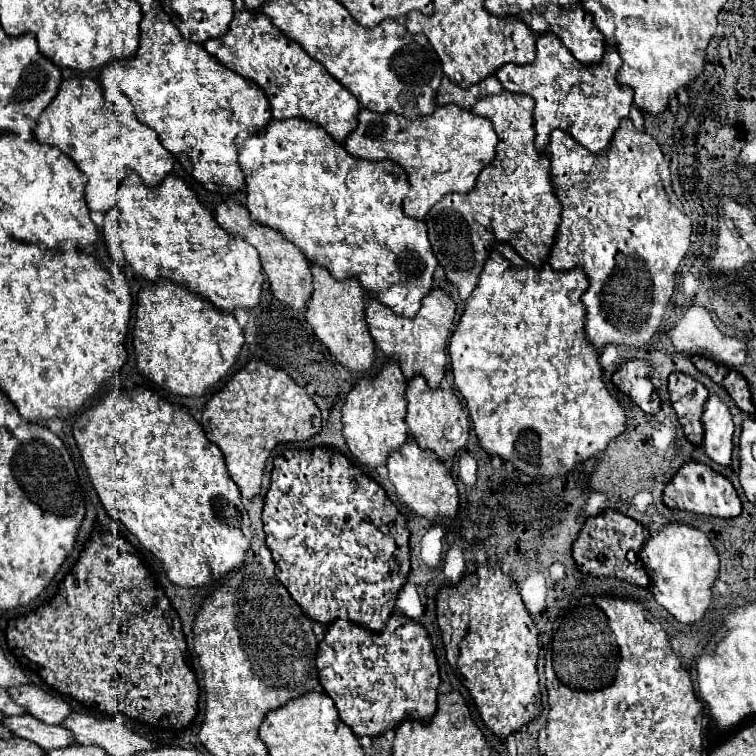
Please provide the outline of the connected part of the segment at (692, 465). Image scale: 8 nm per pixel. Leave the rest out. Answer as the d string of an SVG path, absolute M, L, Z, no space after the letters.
M687 462L677 470L677 474L669 480L669 484L663 490L663 502L669 508L689 510L689 512L707 514L707 516L719 516L719 518L733 518L741 514L741 500L733 484L725 476L717 474L715 470L711 470L701 462Z

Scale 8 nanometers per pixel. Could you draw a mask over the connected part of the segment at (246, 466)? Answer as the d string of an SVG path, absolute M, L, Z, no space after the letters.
M251 358L209 398L201 424L207 438L221 448L227 470L241 494L251 500L261 488L263 468L271 450L279 442L303 442L317 434L321 430L321 412L285 370Z

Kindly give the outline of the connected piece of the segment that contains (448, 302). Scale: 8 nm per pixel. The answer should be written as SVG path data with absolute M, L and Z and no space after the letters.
M433 288L421 304L421 310L415 318L403 318L391 312L385 304L381 304L377 298L369 298L365 308L365 318L369 324L369 332L375 340L375 344L383 350L383 354L389 358L395 358L401 366L401 372L405 378L413 378L415 374L421 374L431 388L437 388L441 378L445 376L445 364L447 364L447 342L453 328L453 316L455 316L455 302L443 288Z

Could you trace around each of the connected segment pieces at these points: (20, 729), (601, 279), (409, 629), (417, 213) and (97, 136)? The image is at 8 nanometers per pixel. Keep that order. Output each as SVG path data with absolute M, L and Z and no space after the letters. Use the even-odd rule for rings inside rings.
M25 714L25 716L11 716L5 718L3 724L15 732L19 738L27 738L35 744L39 744L43 750L55 750L55 748L67 748L77 744L63 726L47 726L41 720L35 720L35 716Z
M629 118L621 120L621 126L611 138L611 146L601 154L585 150L585 146L563 130L553 130L549 154L553 188L563 206L549 264L553 270L573 266L585 270L589 288L581 296L581 302L587 310L587 336L595 348L603 348L605 344L621 346L625 342L637 342L637 348L645 346L663 320L665 306L675 288L675 270L689 250L691 236L691 220L685 216L685 208L671 188L669 164L659 144L647 132L637 130ZM647 272L651 280L651 302L647 302Z
M393 612L391 620L385 624L383 632L371 632L361 626L355 626L349 620L335 620L325 638L319 642L317 652L317 670L323 690L333 698L341 720L357 736L381 736L387 730L397 728L405 718L429 720L437 710L437 686L439 686L439 668L435 652L429 640L425 626L407 618L401 612Z
M453 104L437 106L431 116L417 118L405 118L395 112L379 114L363 108L357 128L345 140L347 152L357 158L387 158L403 166L411 184L411 192L403 198L403 212L417 220L423 220L429 208L445 194L471 190L479 172L493 162L495 146L497 134L493 124L485 116L477 116Z
M75 76L61 82L49 108L39 114L33 134L39 142L57 146L77 164L83 174L87 174L89 182L85 186L85 202L89 210L99 212L107 212L107 184L117 186L126 177L127 168L135 170L145 184L157 186L173 170L175 162L173 154L161 146L157 134L141 124L133 112L117 116L109 110L105 106L101 84L89 76ZM121 130L123 136L127 132L127 138L121 138Z

